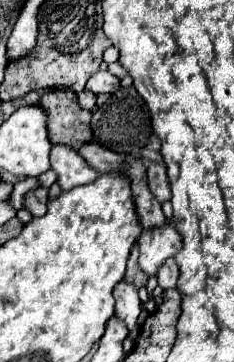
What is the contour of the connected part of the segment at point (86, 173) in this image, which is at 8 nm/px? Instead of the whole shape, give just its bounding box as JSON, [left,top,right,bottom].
[51,145,99,191]

